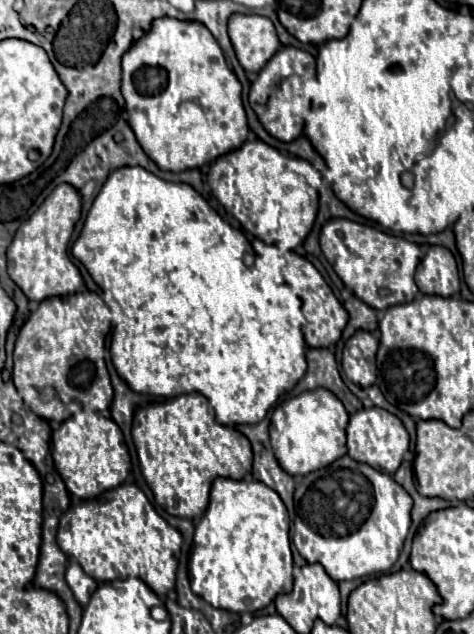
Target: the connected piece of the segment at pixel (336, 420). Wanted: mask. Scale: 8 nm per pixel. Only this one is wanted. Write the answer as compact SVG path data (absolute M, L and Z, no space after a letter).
M311 390L279 404L271 416L271 446L279 466L291 476L305 476L319 468L329 466L347 454L347 428L349 414L341 400L329 390Z

